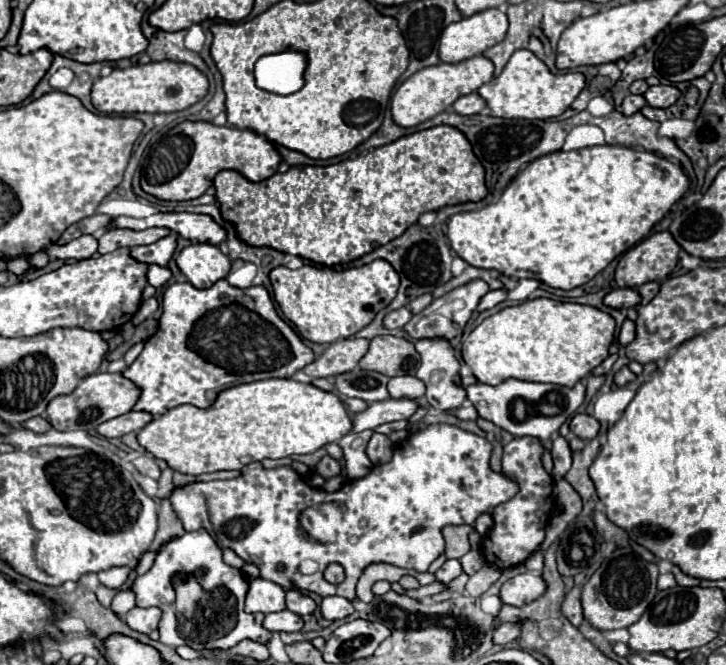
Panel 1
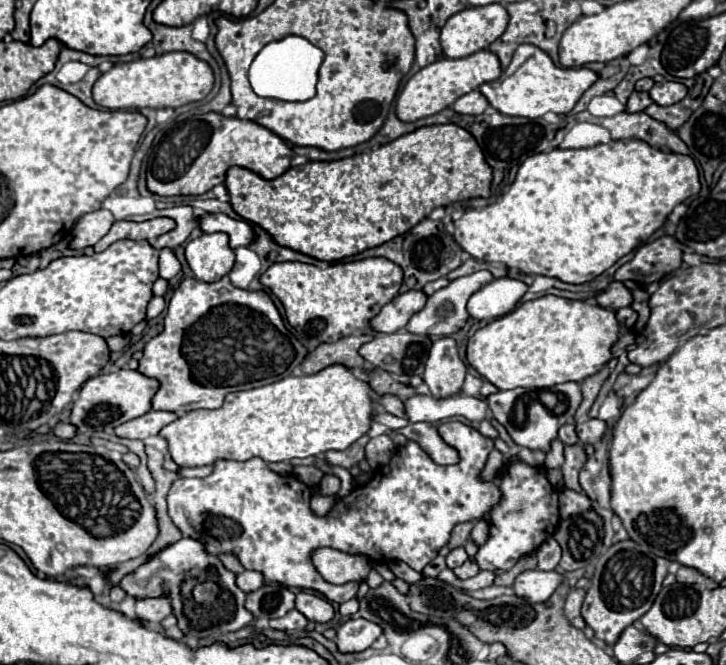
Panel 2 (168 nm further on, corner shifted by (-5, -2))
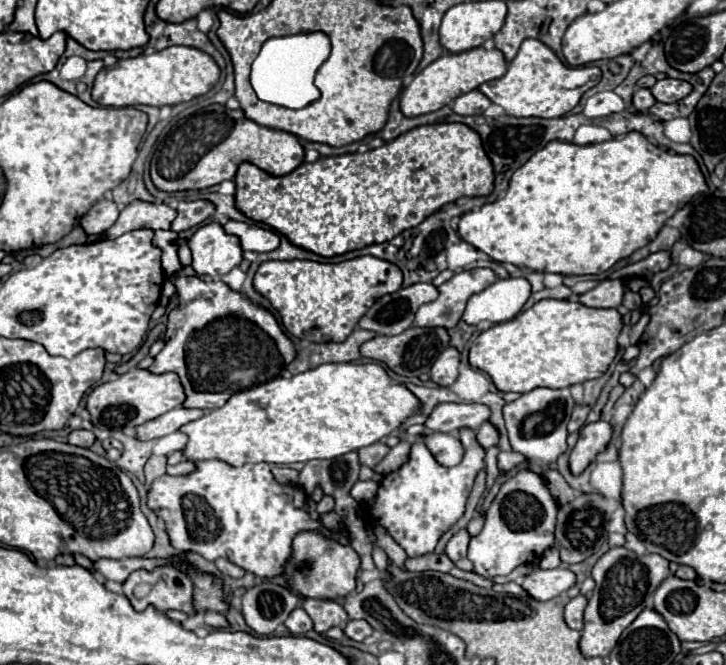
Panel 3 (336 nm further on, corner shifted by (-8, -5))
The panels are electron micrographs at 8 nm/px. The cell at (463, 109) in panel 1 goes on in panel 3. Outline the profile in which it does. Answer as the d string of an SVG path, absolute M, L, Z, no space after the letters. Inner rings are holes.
M469 91L461 97L457 97L453 103L451 103L451 109L457 113L457 115L481 115L487 107L491 105L491 101L481 93L481 91Z

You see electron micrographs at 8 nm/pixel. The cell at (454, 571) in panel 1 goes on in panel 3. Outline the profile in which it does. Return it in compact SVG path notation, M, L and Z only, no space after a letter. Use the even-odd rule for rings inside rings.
M463 529L463 531L459 531L459 533L455 533L453 537L451 537L451 541L447 543L447 549L445 549L445 553L447 553L447 557L453 561L453 563L457 563L459 559L463 559L465 555L467 555L467 545L469 545L469 533Z

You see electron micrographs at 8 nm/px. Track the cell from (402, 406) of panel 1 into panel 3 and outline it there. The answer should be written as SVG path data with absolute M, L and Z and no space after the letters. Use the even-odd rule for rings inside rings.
M439 403L427 417L425 427L441 433L453 433L461 427L479 429L489 415L489 407L481 403Z

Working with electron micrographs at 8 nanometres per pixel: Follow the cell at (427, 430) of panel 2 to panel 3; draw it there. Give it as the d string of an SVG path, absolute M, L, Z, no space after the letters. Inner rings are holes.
M425 433L423 437L425 447L433 453L435 461L445 467L459 465L463 459L463 445L453 433Z

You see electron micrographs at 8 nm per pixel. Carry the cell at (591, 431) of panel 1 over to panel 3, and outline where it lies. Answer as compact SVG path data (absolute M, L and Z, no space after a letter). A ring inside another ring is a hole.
M607 421L587 423L579 431L579 441L573 447L571 457L569 457L569 467L575 475L581 473L595 459L595 455L607 447L607 443L611 441L611 433L613 431Z

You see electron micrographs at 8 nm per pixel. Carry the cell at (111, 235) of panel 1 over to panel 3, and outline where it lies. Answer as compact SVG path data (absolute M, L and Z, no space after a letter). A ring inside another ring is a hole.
M133 201L127 205L121 213L119 219L115 221L113 227L105 231L107 239L117 239L123 233L135 231L135 229L169 229L177 211L167 207L167 205L155 205L155 203L143 203L143 201Z

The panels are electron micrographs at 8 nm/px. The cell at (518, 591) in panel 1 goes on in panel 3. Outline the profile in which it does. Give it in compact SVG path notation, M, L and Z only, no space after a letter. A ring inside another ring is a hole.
M557 567L557 569L537 569L531 575L525 577L523 581L523 589L537 601L549 601L557 595L561 595L563 591L567 591L571 585L575 585L575 575L565 569L565 567Z

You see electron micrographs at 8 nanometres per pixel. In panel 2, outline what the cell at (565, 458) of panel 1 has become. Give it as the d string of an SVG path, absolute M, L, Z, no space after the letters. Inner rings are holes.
M564 424L558 432L558 438L564 442L564 444L576 444L578 442L578 436L576 436L576 430L574 430L574 424Z

